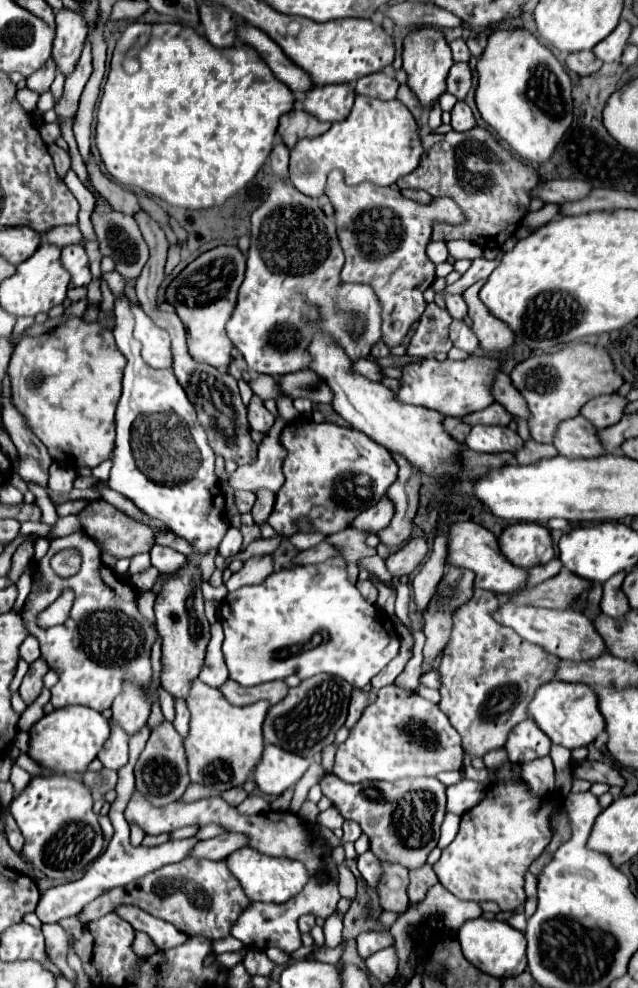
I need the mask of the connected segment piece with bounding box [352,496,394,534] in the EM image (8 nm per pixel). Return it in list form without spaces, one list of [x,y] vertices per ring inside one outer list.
[[[384,496],[384,498],[380,498],[380,502],[376,502],[376,506],[370,506],[368,510],[364,510],[364,514],[358,514],[356,522],[352,522],[352,524],[360,530],[378,534],[378,530],[388,526],[388,522],[392,520],[392,514],[394,514],[392,500],[388,496]]]

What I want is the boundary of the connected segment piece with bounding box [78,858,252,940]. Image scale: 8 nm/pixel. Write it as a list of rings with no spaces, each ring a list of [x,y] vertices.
[[[186,858],[176,864],[168,864],[156,872],[150,872],[142,876],[136,882],[130,882],[128,886],[108,890],[108,894],[102,894],[92,904],[80,910],[78,920],[82,924],[88,924],[116,908],[116,904],[132,904],[148,914],[162,918],[170,924],[174,924],[180,932],[188,936],[204,936],[210,940],[220,940],[230,934],[230,926],[238,920],[238,916],[252,904],[248,896],[244,894],[240,882],[234,878],[234,874],[228,870],[226,860],[198,860],[198,858]]]

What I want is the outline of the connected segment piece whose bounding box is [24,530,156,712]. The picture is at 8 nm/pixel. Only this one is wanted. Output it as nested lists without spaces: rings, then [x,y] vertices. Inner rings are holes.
[[[82,530],[52,540],[48,554],[38,562],[34,572],[42,578],[44,592],[30,594],[24,620],[30,634],[36,636],[40,642],[42,658],[60,678],[58,684],[52,688],[50,702],[54,704],[54,708],[82,704],[102,712],[110,708],[116,694],[120,694],[124,678],[130,678],[140,684],[142,690],[146,690],[150,702],[154,702],[156,696],[150,690],[150,648],[154,644],[154,628],[136,610],[136,592],[128,584],[116,580],[112,570],[104,568],[100,560],[100,550],[94,540],[90,540]],[[66,548],[76,548],[82,556],[82,568],[78,574],[74,574],[74,578],[60,578],[50,568],[50,558]],[[64,588],[72,588],[76,594],[72,604],[72,626],[60,624],[52,628],[40,628],[36,624],[38,614],[46,610],[62,594]]]

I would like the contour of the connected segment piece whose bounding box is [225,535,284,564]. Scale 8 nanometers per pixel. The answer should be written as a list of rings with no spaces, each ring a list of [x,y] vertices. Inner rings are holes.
[[[278,535],[273,538],[261,538],[255,540],[245,550],[240,551],[236,556],[233,556],[232,558],[227,558],[225,562],[228,562],[228,564],[230,564],[232,560],[240,560],[245,562],[252,556],[271,554],[278,548],[283,539],[283,535]]]

